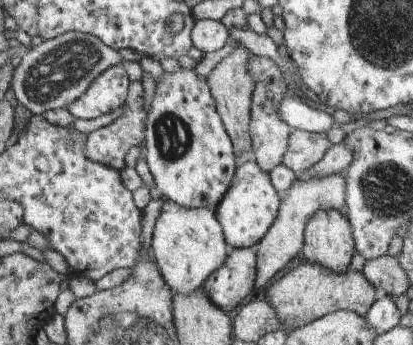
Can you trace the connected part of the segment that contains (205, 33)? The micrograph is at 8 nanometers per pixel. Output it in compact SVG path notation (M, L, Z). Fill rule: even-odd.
M201 19L196 21L191 38L193 45L203 51L218 51L228 43L229 29L221 20Z

